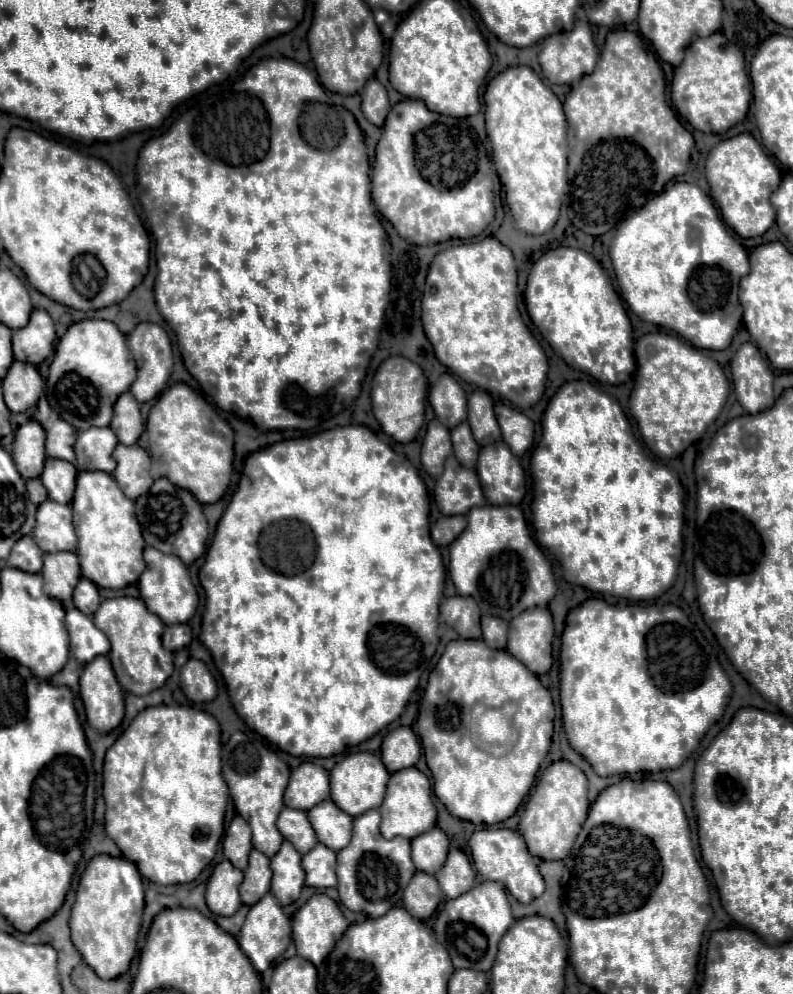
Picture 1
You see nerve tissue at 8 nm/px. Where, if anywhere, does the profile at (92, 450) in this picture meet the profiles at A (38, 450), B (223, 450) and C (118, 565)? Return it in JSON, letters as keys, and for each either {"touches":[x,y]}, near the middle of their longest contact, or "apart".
{"A":"apart","B":"apart","C":{"touches":[96,470]}}

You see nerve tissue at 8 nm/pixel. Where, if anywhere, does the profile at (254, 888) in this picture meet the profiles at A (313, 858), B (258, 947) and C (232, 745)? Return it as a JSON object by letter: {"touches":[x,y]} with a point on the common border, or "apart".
{"A":"apart","B":{"touches":[260,898]},"C":{"touches":[261,851]}}

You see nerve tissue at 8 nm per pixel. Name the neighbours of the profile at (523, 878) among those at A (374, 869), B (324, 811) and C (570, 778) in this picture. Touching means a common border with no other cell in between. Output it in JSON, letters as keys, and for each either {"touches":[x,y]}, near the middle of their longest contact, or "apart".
{"A":"apart","B":"apart","C":{"touches":[526,846]}}

